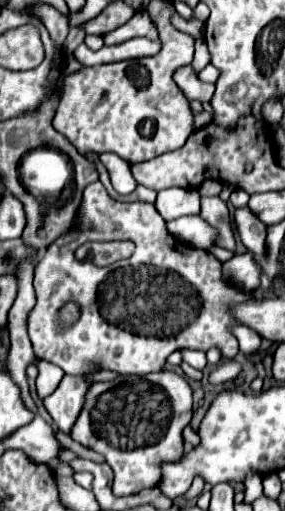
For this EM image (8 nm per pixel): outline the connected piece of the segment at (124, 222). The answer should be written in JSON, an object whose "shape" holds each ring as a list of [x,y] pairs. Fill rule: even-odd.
{"shape":[[[93,182],[85,188],[79,218],[81,228],[71,230],[55,244],[51,244],[35,268],[33,286],[37,304],[27,316],[27,332],[39,360],[53,362],[63,368],[65,374],[73,376],[83,376],[93,370],[113,370],[117,374],[149,374],[159,372],[165,364],[165,358],[181,348],[207,352],[211,346],[215,346],[223,352],[223,358],[229,360],[239,352],[237,338],[229,330],[237,322],[233,316],[229,316],[227,308],[269,290],[241,292],[235,286],[227,284],[221,278],[221,262],[205,250],[189,248],[177,242],[175,236],[165,230],[165,222],[161,222],[159,212],[153,204],[113,200],[101,182]],[[95,240],[131,240],[135,242],[135,252],[131,254],[131,258],[119,260],[105,268],[97,268],[89,260],[77,260],[75,250],[81,244]],[[67,302],[77,302],[81,312],[71,326],[63,326],[59,320],[59,310]]]}

